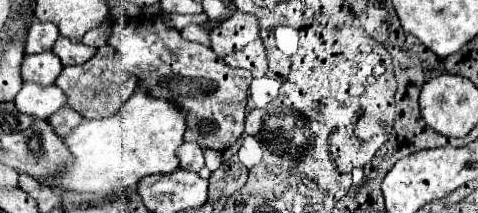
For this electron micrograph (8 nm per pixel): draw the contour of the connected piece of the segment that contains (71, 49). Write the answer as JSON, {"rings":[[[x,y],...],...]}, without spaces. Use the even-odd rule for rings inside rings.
{"rings":[[[60,36],[60,38],[56,40],[52,52],[62,60],[64,66],[72,66],[72,64],[84,64],[84,62],[88,62],[88,60],[96,54],[96,48],[86,46],[86,44],[82,44],[82,42],[74,44],[74,42],[70,42],[68,38]]]}

